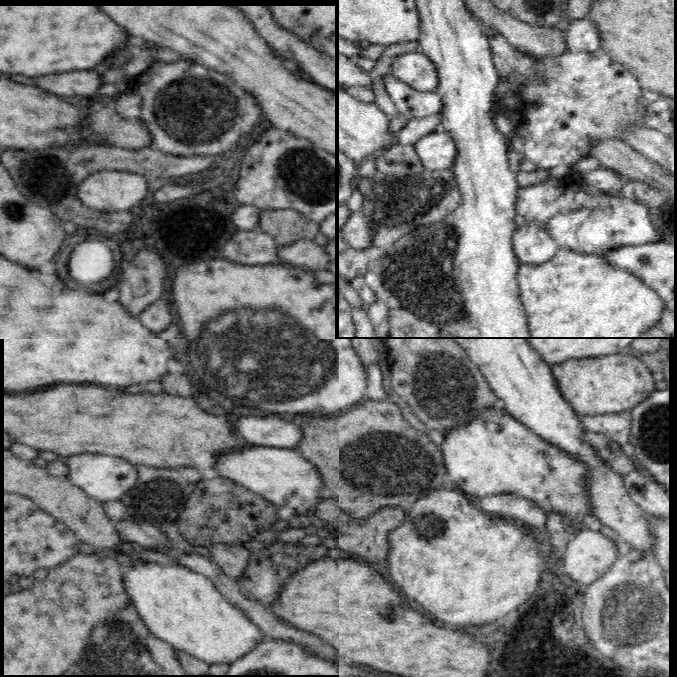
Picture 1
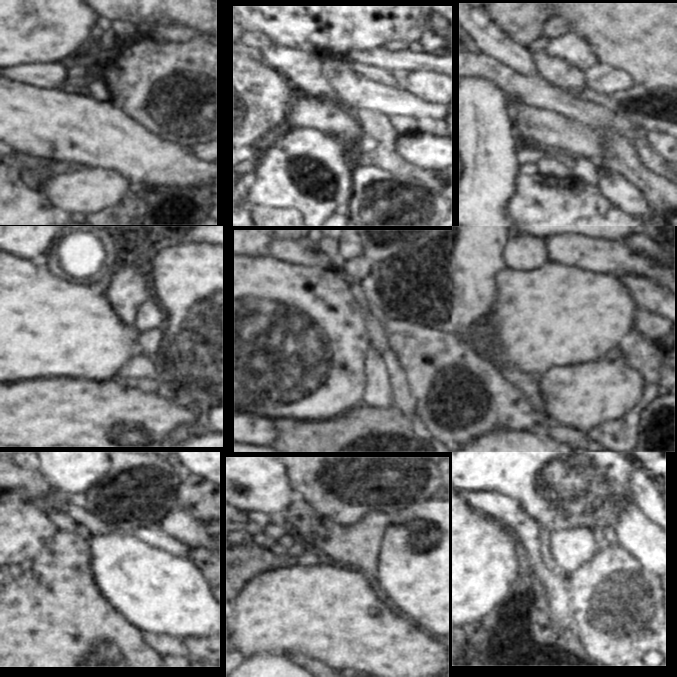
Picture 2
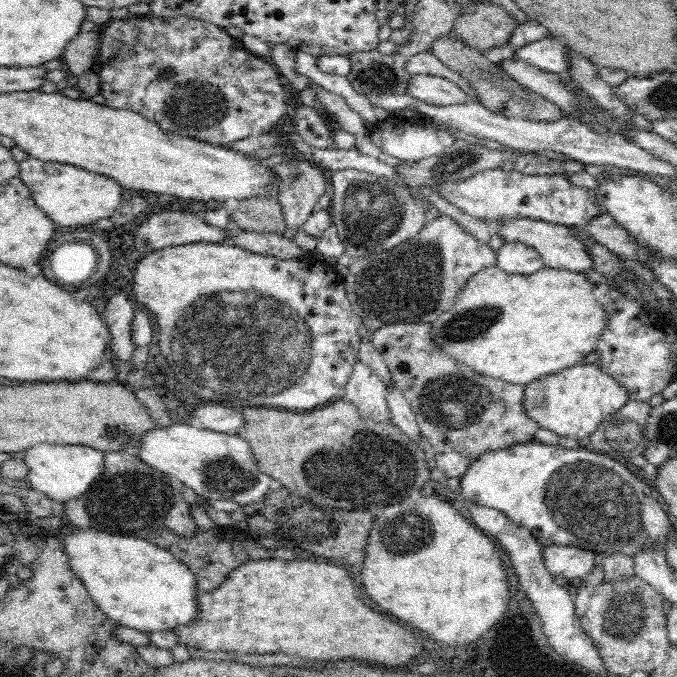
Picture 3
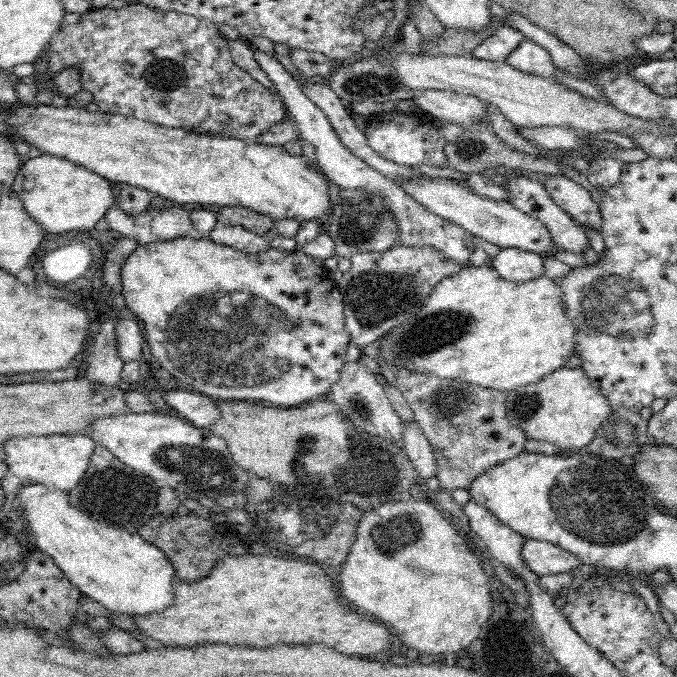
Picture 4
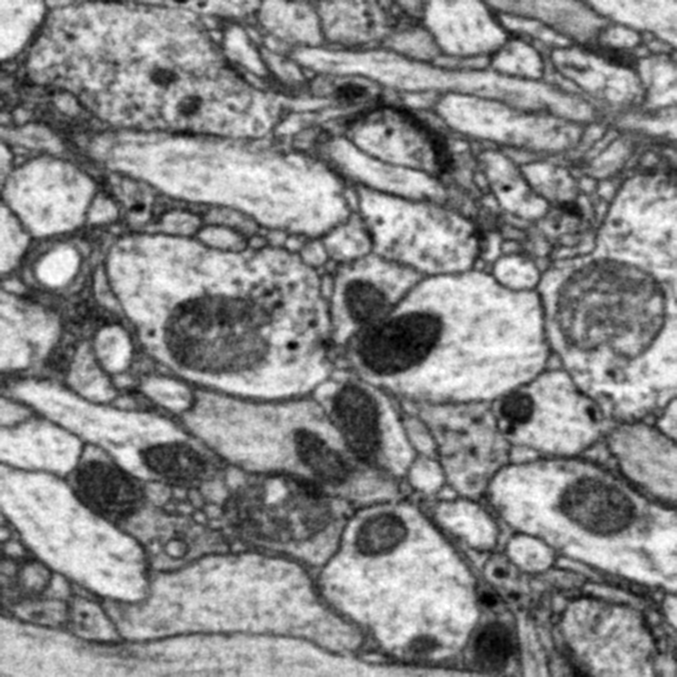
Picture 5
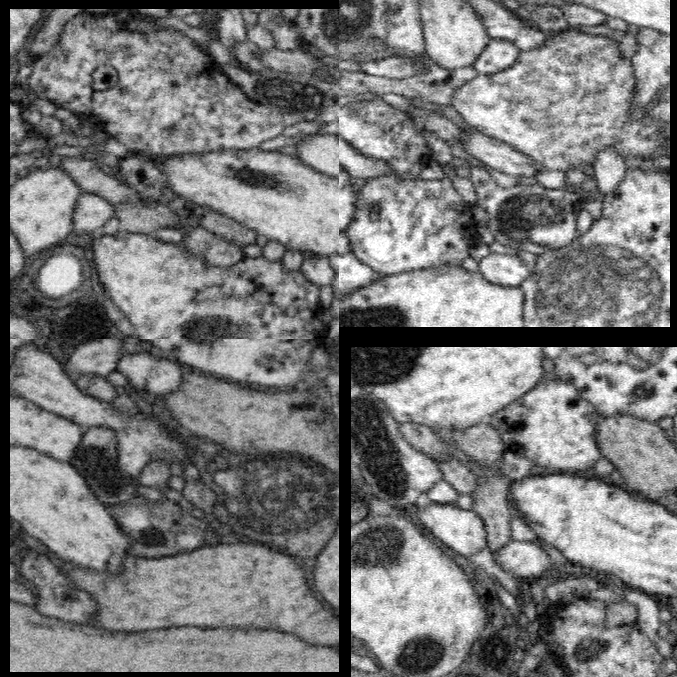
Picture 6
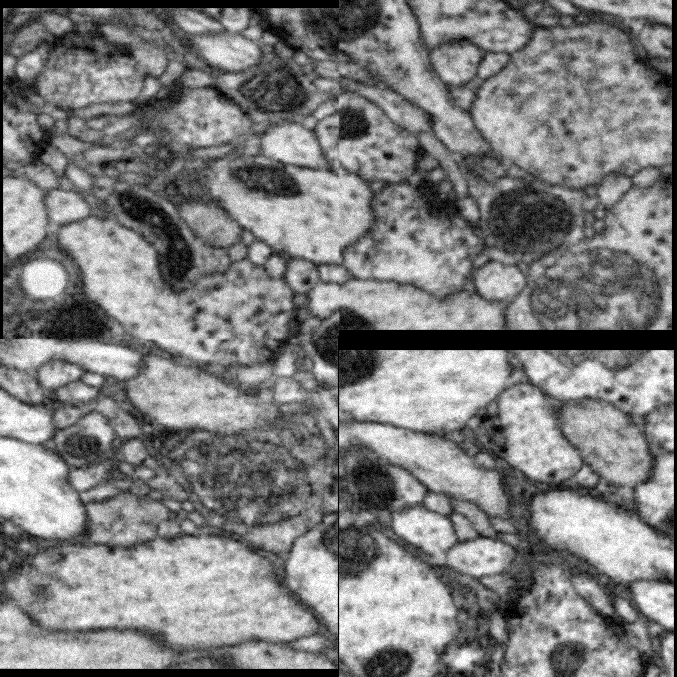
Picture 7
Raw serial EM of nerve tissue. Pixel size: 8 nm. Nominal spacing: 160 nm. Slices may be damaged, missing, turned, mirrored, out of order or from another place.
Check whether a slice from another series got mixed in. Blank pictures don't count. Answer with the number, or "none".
none

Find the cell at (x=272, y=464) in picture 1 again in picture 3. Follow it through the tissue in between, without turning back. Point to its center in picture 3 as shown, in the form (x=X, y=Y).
(x=219, y=466)

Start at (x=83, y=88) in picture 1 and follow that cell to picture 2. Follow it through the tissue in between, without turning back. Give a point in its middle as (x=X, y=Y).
(x=42, y=74)

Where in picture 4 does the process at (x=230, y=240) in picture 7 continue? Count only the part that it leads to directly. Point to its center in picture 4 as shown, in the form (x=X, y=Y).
(x=258, y=223)

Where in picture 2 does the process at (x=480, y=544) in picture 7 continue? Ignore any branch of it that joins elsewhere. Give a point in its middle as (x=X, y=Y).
(x=572, y=548)

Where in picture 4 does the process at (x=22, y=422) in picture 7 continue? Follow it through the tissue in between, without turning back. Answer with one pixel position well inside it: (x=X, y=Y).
(x=60, y=461)

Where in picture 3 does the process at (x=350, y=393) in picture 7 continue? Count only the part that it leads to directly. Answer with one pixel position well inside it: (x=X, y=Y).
(x=512, y=328)

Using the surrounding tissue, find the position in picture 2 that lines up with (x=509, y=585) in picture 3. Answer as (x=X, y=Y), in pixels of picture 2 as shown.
(x=498, y=573)

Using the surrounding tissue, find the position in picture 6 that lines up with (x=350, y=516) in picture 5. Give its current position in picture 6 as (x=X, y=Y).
(x=362, y=524)

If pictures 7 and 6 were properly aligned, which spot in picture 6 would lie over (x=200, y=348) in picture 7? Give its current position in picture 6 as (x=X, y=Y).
(x=211, y=352)

